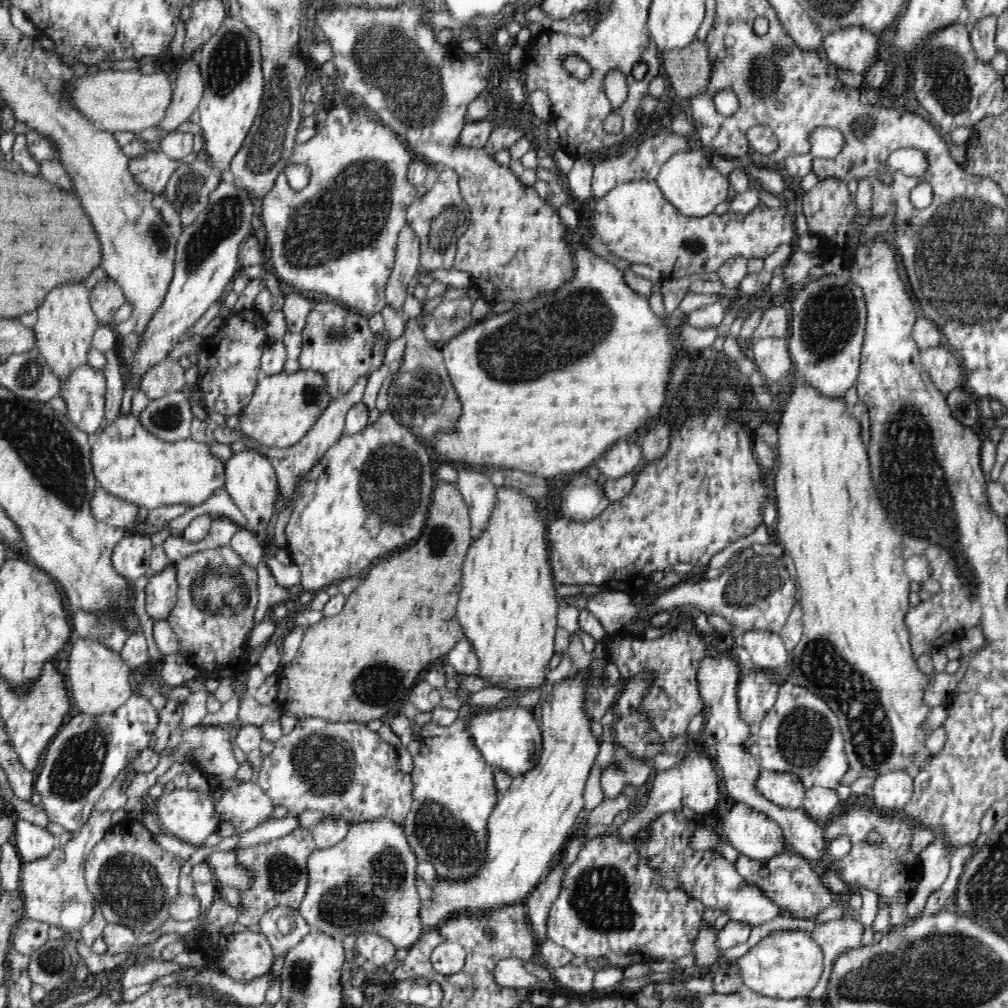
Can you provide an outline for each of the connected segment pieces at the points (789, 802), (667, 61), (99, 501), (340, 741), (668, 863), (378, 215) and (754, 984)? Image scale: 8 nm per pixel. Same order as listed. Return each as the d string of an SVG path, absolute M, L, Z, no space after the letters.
M766 770L757 776L755 788L766 800L784 809L801 808L806 790L797 774Z
M694 38L686 48L664 50L660 56L662 68L678 96L693 98L707 92L713 67L701 40Z
M98 486L90 501L94 518L111 527L130 528L138 514L138 506L102 490Z
M304 718L287 735L283 734L274 742L272 752L262 758L257 782L274 806L285 806L290 815L318 810L327 815L339 815L351 824L386 818L402 826L411 809L413 784L411 775L404 774L396 762L397 746L384 741L367 725L354 721L328 722L319 718Z
M681 811L666 812L654 820L650 831L646 833L649 840L643 845L638 843L637 851L647 858L652 870L659 870L663 878L675 878L677 886L692 898L706 908L722 910L730 921L748 923L753 927L787 914L786 908L780 908L755 885L747 883L736 871L734 863L720 855L718 849L688 849L688 840L694 836L696 829L694 821L690 821Z
M346 98L340 104L336 104L334 110L328 110L328 118L324 120L321 126L317 127L316 131L317 134L311 140L298 144L294 148L294 153L288 160L288 164L305 164L310 169L310 182L304 188L296 190L290 187L288 179L284 175L279 175L274 186L272 186L272 190L257 201L261 223L264 225L267 242L270 244L272 266L274 266L274 270L282 280L286 290L300 293L310 291L327 294L330 299L342 303L349 309L369 316L380 312L386 305L385 288L394 268L397 238L402 227L407 224L407 209L418 198L419 187L412 186L407 179L407 168L412 160L412 152L403 144L401 136L398 136L385 124L380 123L378 119L356 112L352 106L346 104Z
M788 929L772 931L755 946L751 947L737 962L744 987L748 987L762 996L792 1000L792 998L809 996L810 991L818 984L818 980L820 980L824 970L822 958L822 949L814 942L814 939L809 934L809 930Z

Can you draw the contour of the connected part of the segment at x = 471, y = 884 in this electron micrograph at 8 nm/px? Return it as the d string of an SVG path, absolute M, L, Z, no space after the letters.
M586 670L575 674L576 676L568 676L554 688L544 691L536 713L542 731L542 750L534 768L522 772L522 776L514 776L508 790L499 796L494 805L488 819L485 861L477 873L467 879L458 880L436 876L431 897L427 901L419 902L419 915L424 930L436 928L440 922L460 912L487 912L524 901L551 870L550 862L555 860L572 837L578 814L583 808L584 786L590 776L590 770L595 766L600 746L600 741L594 736L589 718L583 709L586 702L585 673Z

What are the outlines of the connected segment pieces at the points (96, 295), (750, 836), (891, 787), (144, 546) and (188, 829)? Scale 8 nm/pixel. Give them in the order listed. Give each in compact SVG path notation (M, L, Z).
M109 277L94 286L89 299L95 317L101 325L112 325L114 314L126 302L122 288Z
M735 802L723 817L722 834L739 854L764 863L784 852L784 834L766 813Z
M890 770L878 776L873 787L876 807L882 810L903 812L905 804L912 798L913 781L906 770Z
M127 532L116 544L111 562L116 572L126 580L133 582L145 574L151 573L150 560L153 545L150 539L150 536L144 534Z
M174 789L170 793L163 794L158 798L153 808L154 815L159 825L166 833L171 833L182 842L194 844L197 848L211 834L218 833L220 817L214 811L214 803L210 792L199 792L198 790Z

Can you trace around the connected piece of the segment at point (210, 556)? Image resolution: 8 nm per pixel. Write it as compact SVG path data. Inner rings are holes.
M229 545L216 548L216 550L206 549L177 562L177 582L176 606L170 612L170 618L167 622L178 637L179 650L188 657L192 666L198 671L206 673L208 677L221 680L228 675L235 675L236 672L239 674L246 673L246 651L249 649L246 644L246 634L253 628L259 601L257 572L253 570L253 566L246 564ZM222 564L232 566L236 572L244 574L244 580L246 580L244 584L246 584L248 596L250 596L246 608L234 618L210 616L210 614L198 610L192 602L192 576L194 576L194 572L200 572L200 568L204 568L204 566L214 568L214 566L222 566ZM194 566L198 566L198 568L194 570Z

